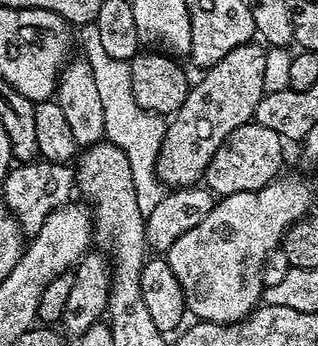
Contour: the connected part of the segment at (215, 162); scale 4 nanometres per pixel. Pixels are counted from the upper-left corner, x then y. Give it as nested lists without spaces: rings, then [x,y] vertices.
[[[255,122],[238,126],[238,130],[234,130],[234,134],[230,134],[230,138],[222,142],[222,146],[218,146],[214,158],[210,158],[210,166],[206,166],[204,171],[203,187],[209,188],[217,198],[230,194],[246,194],[250,190],[262,190],[262,186],[281,175],[284,148],[286,141],[266,126]]]

